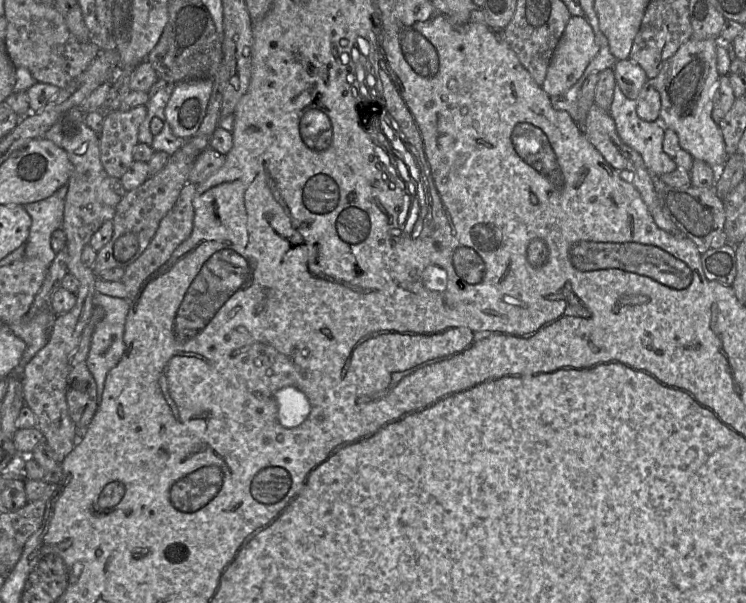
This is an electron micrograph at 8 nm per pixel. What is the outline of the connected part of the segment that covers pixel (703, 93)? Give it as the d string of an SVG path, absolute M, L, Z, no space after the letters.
M692 37L682 44L676 53L670 57L652 84L661 97L659 122L666 128L676 132L680 146L686 150L693 159L701 160L712 168L719 170L728 158L722 132L719 125L712 118L713 102L716 95L716 85L720 74L717 71L716 50L720 39L699 40Z

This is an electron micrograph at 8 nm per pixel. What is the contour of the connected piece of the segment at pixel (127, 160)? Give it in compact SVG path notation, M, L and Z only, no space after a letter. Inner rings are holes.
M146 105L128 111L116 110L104 116L99 138L100 161L106 173L120 179L130 168L138 130L147 115Z

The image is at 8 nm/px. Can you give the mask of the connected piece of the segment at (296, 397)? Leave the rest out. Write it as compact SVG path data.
M287 386L277 394L276 407L282 416L283 425L297 427L306 420L310 412L310 403L300 390Z

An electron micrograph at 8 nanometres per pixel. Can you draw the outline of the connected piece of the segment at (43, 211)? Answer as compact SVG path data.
M65 185L52 196L26 205L21 205L31 218L31 227L25 243L25 257L38 259L47 267L56 254L51 248L51 235L61 229L68 186Z

